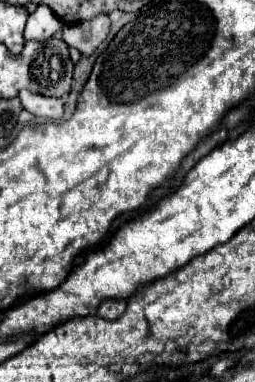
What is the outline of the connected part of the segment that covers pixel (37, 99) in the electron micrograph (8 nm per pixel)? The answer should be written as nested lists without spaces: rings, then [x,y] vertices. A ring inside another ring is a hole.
[[[26,89],[20,91],[20,101],[22,101],[22,107],[36,115],[36,117],[44,117],[44,119],[60,119],[62,113],[64,113],[64,105],[60,99],[54,99],[54,97],[42,97],[42,95],[34,95]]]

